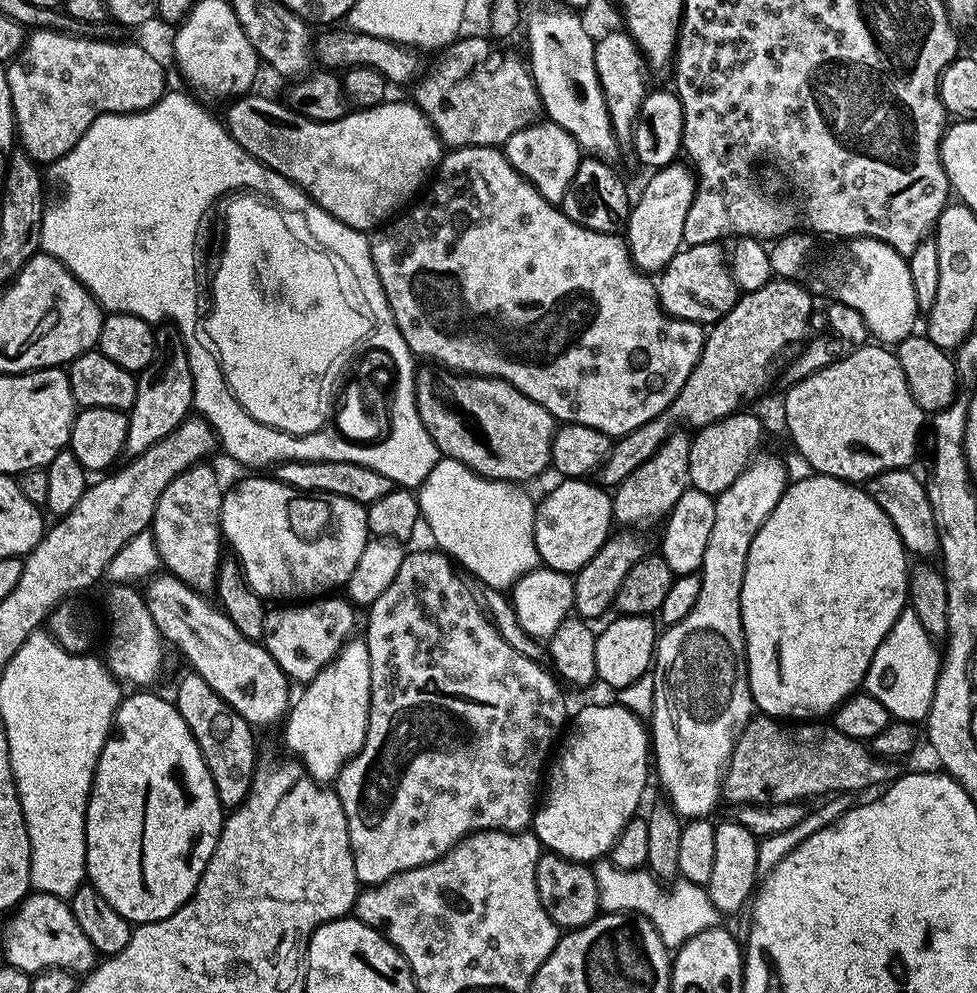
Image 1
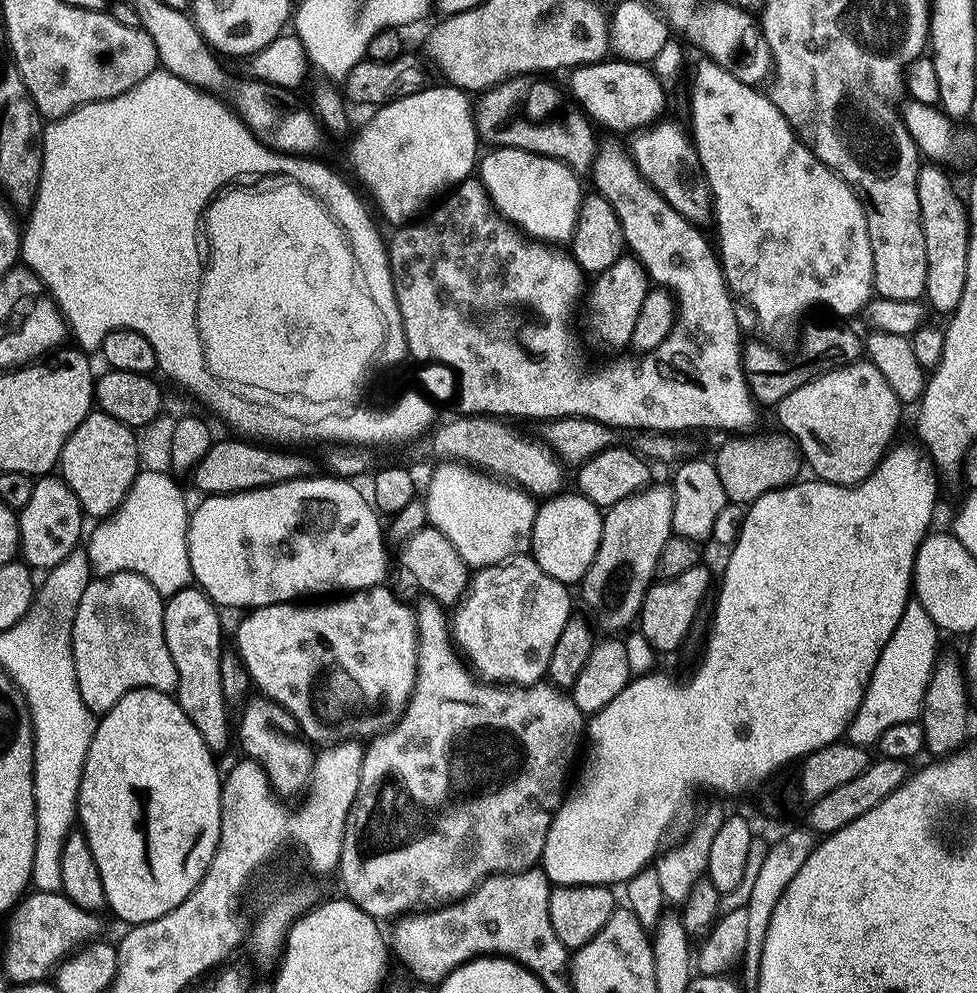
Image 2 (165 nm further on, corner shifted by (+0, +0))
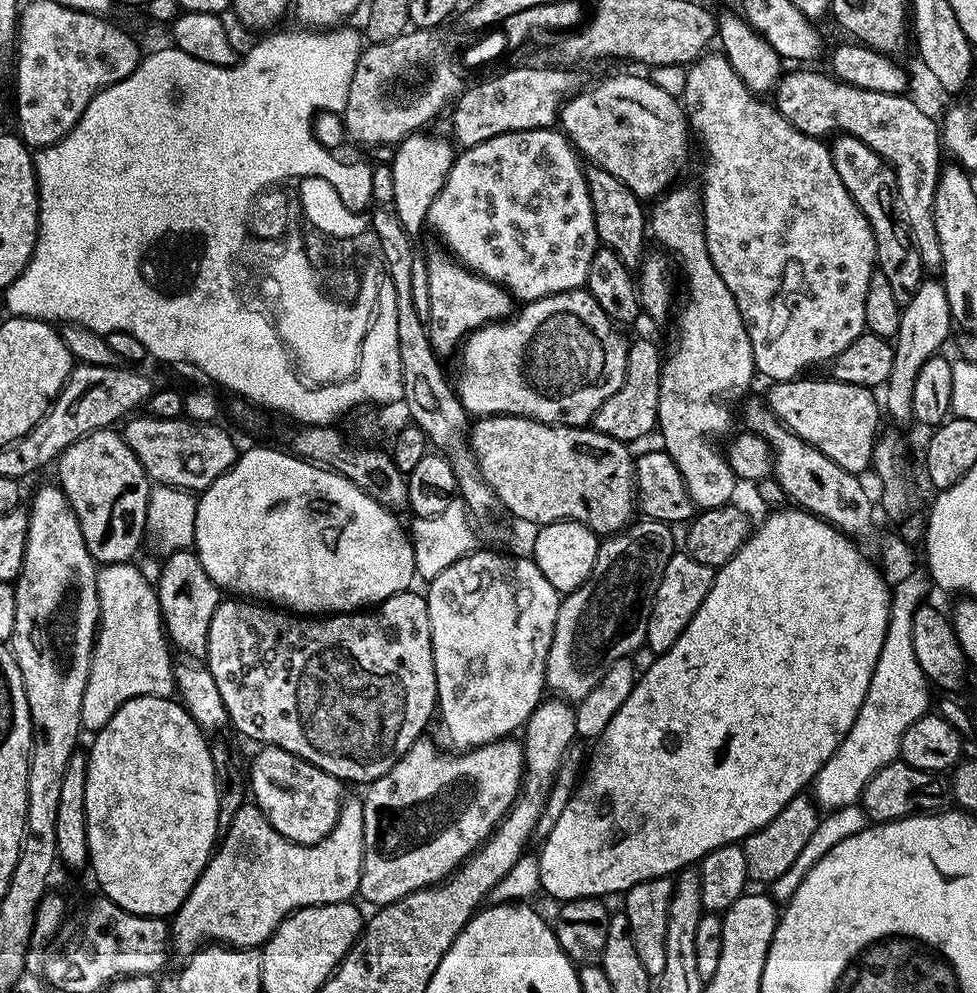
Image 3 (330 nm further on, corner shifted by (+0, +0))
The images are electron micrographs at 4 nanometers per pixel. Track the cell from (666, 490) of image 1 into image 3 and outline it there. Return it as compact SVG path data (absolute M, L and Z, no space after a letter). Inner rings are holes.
M640 518L629 523L623 530L608 534L600 540L600 549L596 555L596 561L592 567L592 573L587 580L567 593L560 601L560 609L556 615L556 625L552 631L552 636L556 644L550 642L548 647L548 657L544 667L544 683L549 689L552 688L557 697L569 702L579 702L602 682L602 674L614 666L614 662L626 660L639 647L645 645L647 615L650 611L650 588L647 588L648 575L652 572L652 567L663 565L665 559L672 555L674 545L672 545L672 532L667 523L662 520L649 520Z

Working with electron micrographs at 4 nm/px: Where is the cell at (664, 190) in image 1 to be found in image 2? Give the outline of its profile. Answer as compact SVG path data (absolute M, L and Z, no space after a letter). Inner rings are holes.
M625 254L606 271L599 273L591 281L586 292L586 304L592 311L592 336L601 340L608 348L628 348L632 343L634 322L638 322L638 310L642 310L642 301L650 290L648 273L635 256Z

